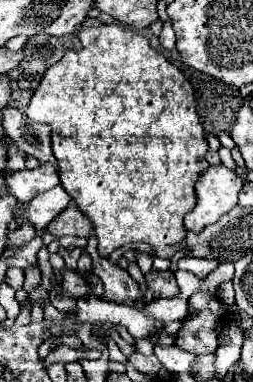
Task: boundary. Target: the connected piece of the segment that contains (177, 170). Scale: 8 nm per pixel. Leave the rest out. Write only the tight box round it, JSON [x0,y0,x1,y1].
[27,24,209,258]

